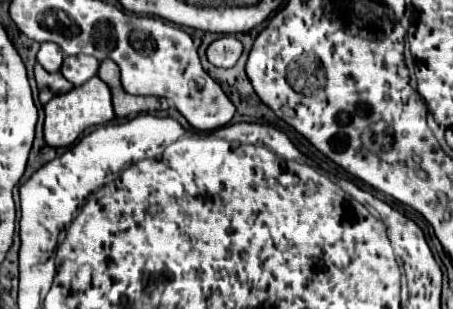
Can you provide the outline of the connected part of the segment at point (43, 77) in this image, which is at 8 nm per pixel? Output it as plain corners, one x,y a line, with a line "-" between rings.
40,64
34,66
34,76
36,76
36,84
38,84
38,92
40,92
40,102
46,104
50,102
54,96
62,94
62,92
70,92
74,86
60,74
60,72
46,72

